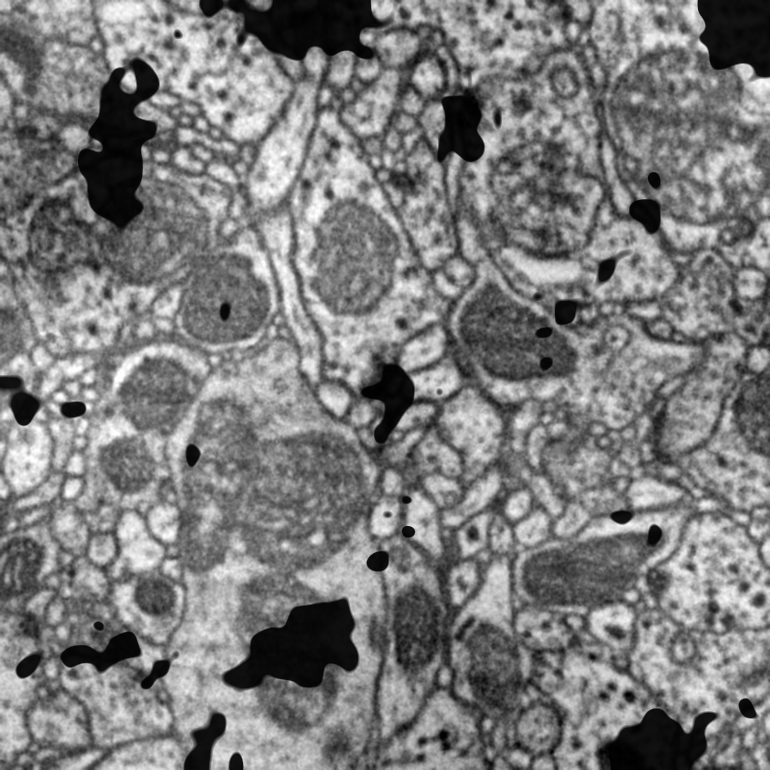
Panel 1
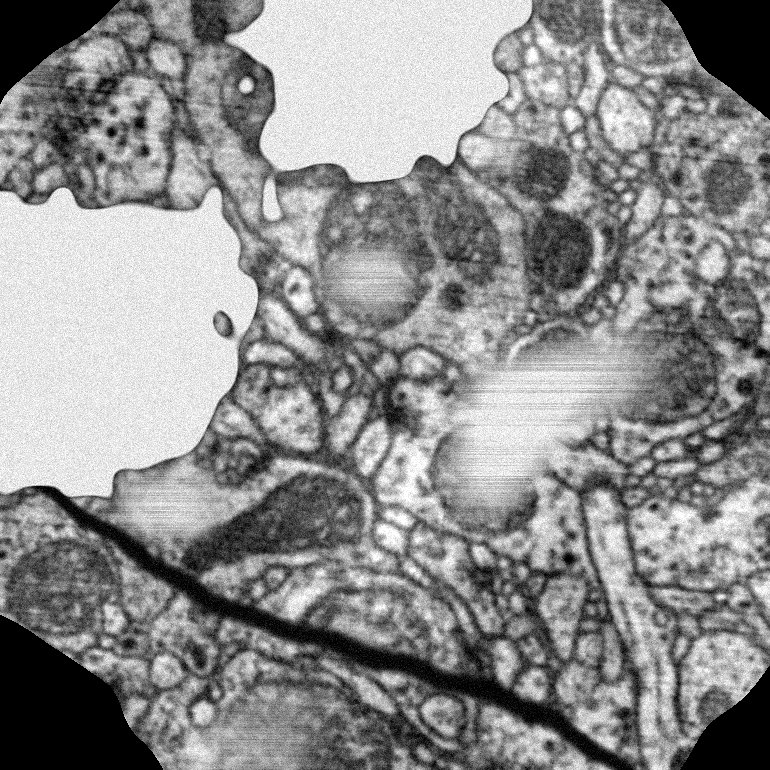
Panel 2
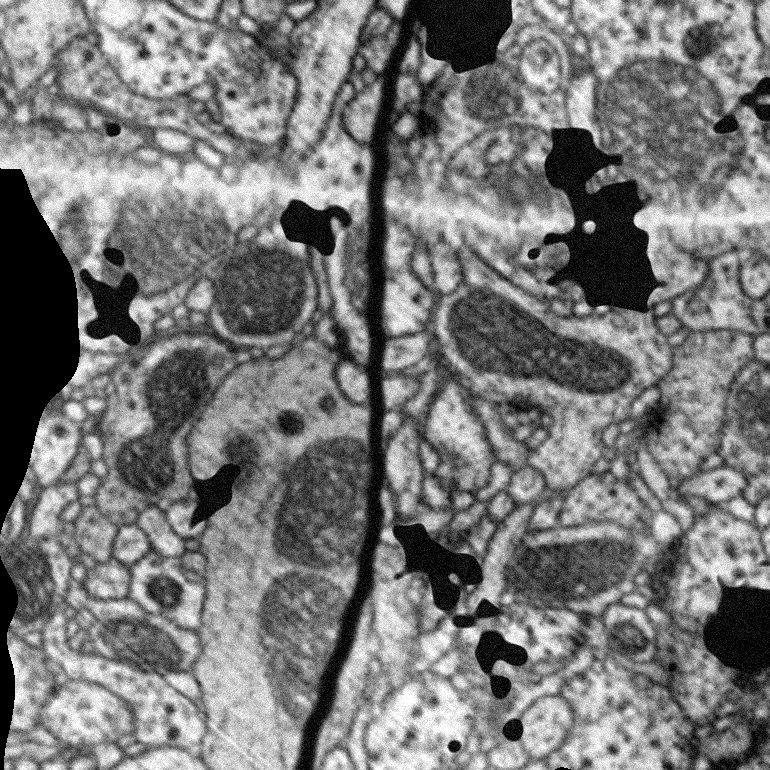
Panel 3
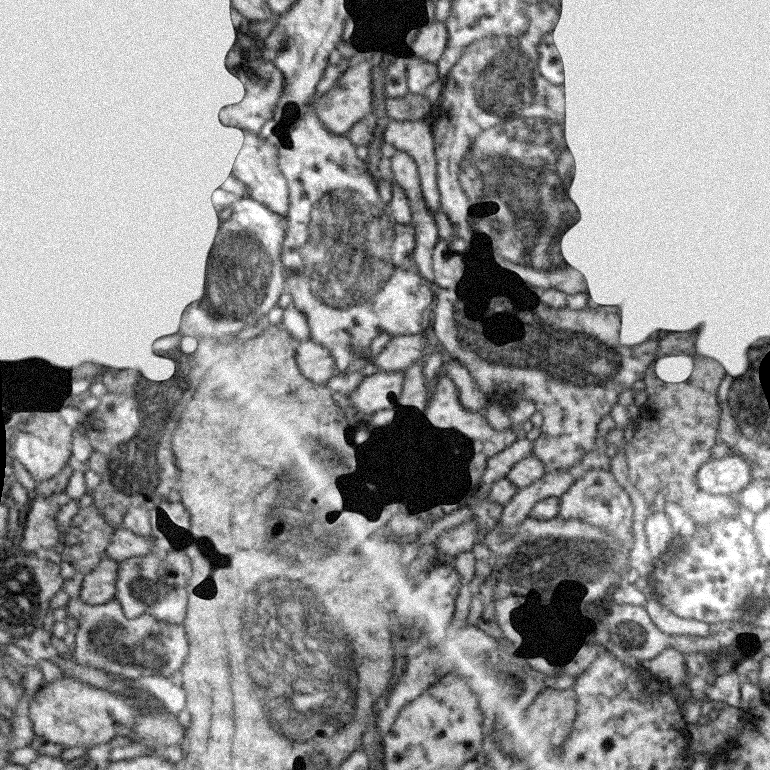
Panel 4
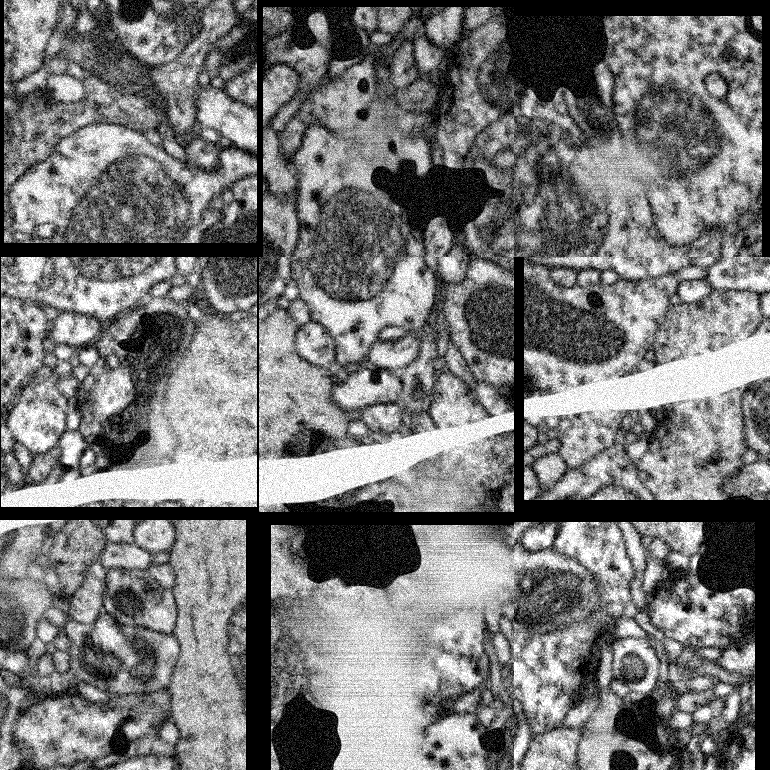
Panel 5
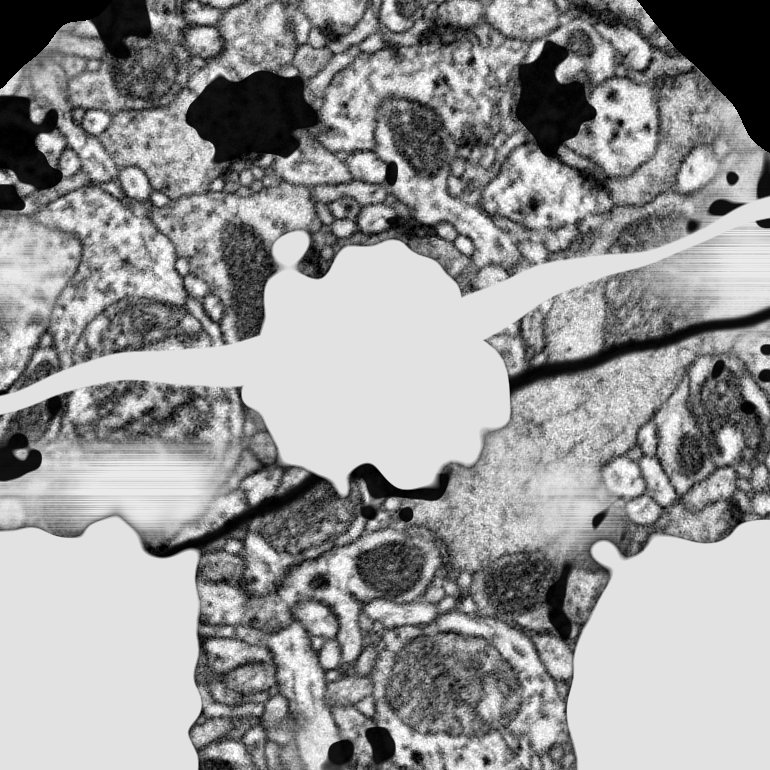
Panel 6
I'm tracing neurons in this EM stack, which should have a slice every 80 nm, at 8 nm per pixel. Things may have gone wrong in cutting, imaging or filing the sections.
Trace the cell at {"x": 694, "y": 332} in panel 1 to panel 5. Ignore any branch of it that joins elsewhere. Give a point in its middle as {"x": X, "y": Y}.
{"x": 738, "y": 270}

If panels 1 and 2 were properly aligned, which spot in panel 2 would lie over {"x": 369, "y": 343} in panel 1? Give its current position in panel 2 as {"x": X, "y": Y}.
{"x": 416, "y": 422}

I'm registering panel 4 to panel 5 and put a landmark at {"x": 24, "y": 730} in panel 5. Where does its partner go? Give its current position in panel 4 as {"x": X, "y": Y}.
{"x": 37, "y": 708}

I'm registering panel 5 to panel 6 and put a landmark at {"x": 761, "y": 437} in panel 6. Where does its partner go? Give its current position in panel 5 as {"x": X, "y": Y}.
{"x": 92, "y": 665}

